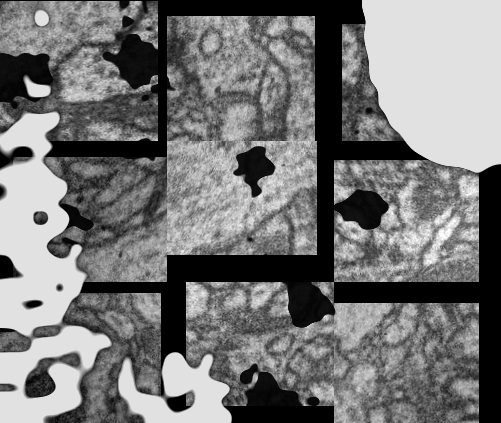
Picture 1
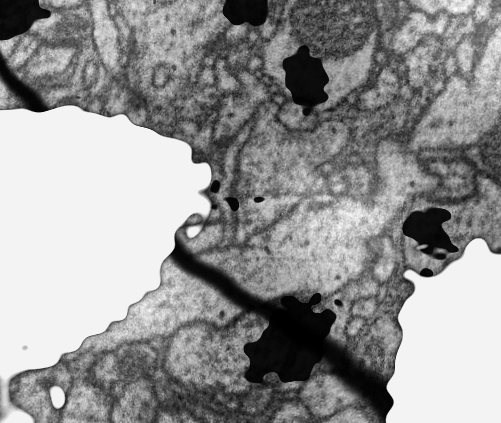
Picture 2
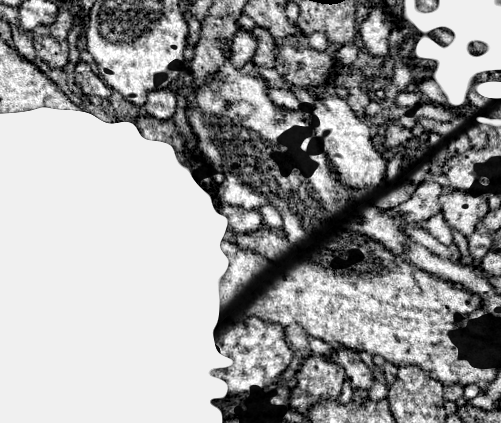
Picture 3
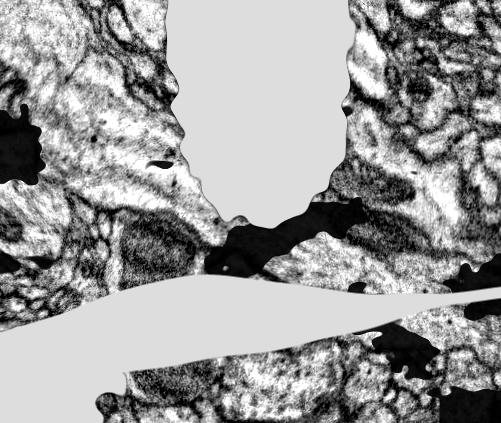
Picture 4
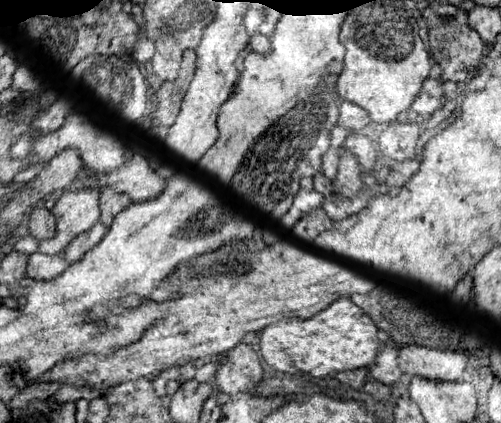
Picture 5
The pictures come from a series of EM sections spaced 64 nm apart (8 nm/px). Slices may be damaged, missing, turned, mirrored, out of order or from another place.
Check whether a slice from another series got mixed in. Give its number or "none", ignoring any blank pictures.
none

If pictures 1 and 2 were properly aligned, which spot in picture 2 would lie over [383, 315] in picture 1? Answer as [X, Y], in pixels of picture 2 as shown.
[360, 80]

